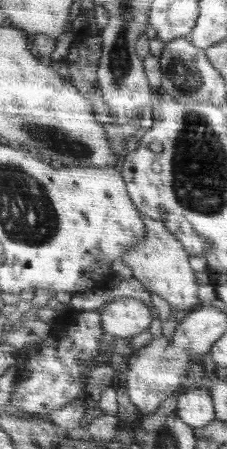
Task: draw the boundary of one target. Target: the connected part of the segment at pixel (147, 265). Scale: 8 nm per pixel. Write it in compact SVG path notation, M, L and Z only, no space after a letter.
M143 216L146 219L148 236L147 239L132 252L123 256L124 264L133 270L135 276L151 293L158 294L171 304L171 307L178 312L180 317L189 314L189 312L202 306L201 298L199 298L199 282L197 282L197 272L191 266L191 255L186 250L186 246L182 244L177 236L169 228L163 219L155 220L149 216Z

